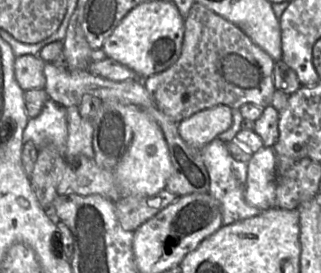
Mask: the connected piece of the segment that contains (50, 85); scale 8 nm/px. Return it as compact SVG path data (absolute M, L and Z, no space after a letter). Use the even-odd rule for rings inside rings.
M53 63L44 65L44 76L46 78L44 90L49 99L65 108L79 106L85 97L92 96L99 98L102 102L113 101L140 108L156 107L142 80L115 82L93 75L88 70L61 70Z

